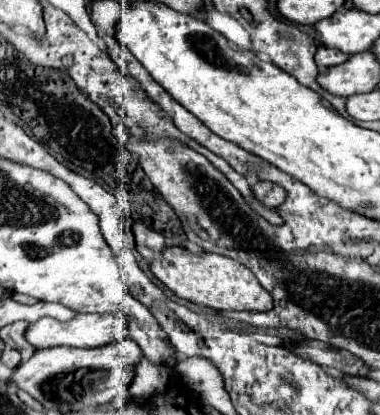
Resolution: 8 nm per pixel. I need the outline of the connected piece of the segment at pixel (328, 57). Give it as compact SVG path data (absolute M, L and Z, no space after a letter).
M317 46L315 62L317 62L319 68L333 66L333 64L341 64L345 60L347 60L347 56L341 50L333 50L333 48L327 48L327 46Z

